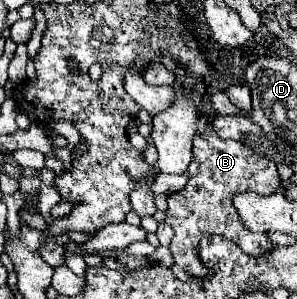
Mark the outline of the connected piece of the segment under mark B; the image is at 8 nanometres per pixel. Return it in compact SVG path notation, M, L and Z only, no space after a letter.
M210 126L206 128L204 134L194 136L194 158L200 164L198 174L190 176L188 184L182 190L168 196L166 224L170 224L174 230L174 238L170 244L174 262L190 276L204 278L209 270L196 256L196 248L202 236L206 234L220 234L228 240L234 240L246 254L256 258L274 250L274 244L266 232L250 232L248 228L244 228L232 200L236 194L244 192L256 192L260 196L274 194L280 184L280 174L276 170L276 164L240 142L220 140L216 130Z

